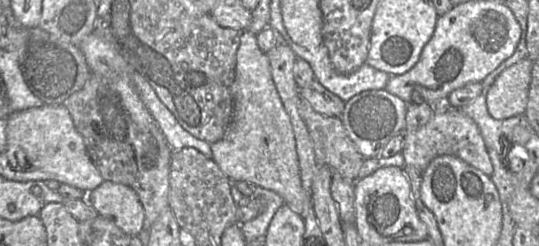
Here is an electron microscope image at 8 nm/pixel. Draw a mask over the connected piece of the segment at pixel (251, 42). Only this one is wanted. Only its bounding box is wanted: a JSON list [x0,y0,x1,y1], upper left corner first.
[211,30,312,215]

